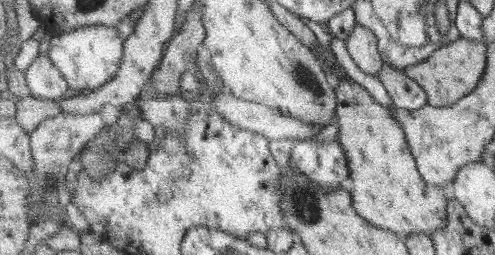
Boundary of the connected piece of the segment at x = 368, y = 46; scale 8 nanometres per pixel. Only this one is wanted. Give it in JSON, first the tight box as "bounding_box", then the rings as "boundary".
{"bounding_box":[346,22,385,76],"boundary":[[[358,22],[346,42],[354,62],[365,73],[379,76],[385,63],[378,50],[377,37],[374,31],[368,27],[363,27]]]}

